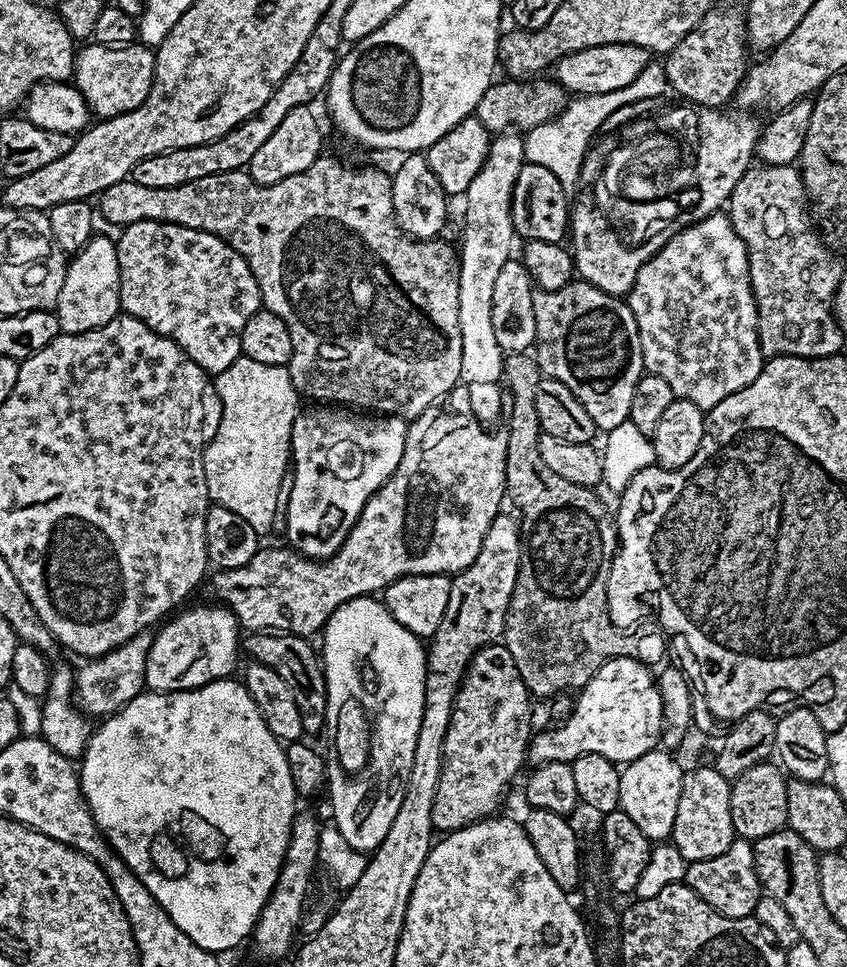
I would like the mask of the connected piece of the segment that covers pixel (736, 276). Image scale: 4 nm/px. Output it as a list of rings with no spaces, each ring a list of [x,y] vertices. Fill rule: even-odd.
[[[719,211],[706,218],[689,223],[689,225],[689,228],[682,230],[680,228],[669,235],[668,241],[662,246],[662,250],[658,250],[658,254],[654,254],[654,258],[650,258],[650,262],[646,262],[646,266],[642,266],[642,270],[638,272],[638,278],[626,299],[634,318],[638,322],[638,330],[642,338],[642,358],[644,359],[645,373],[649,376],[663,378],[669,384],[675,399],[694,402],[694,406],[707,410],[718,406],[724,398],[730,398],[730,394],[750,386],[750,382],[754,382],[754,378],[758,378],[758,374],[763,370],[766,354],[760,349],[760,315],[756,305],[756,296],[752,293],[748,251],[742,242],[742,238],[738,238],[732,220],[723,211]]]

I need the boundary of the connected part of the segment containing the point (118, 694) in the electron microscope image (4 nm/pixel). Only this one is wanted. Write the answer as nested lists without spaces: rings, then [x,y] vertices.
[[[140,632],[130,642],[124,642],[104,656],[91,657],[74,676],[74,692],[78,697],[79,707],[89,718],[107,718],[114,715],[122,706],[139,696],[146,688],[146,658],[152,645],[153,633]]]

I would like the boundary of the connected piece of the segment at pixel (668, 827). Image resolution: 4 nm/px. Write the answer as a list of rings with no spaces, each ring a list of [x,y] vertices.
[[[655,748],[621,769],[619,778],[619,809],[626,813],[650,842],[671,837],[678,801],[681,798],[684,770],[665,749]]]

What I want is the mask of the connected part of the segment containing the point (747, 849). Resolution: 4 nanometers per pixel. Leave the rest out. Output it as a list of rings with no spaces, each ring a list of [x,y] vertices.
[[[733,838],[730,846],[718,858],[693,860],[684,872],[683,883],[698,894],[714,910],[726,918],[746,918],[756,911],[762,895],[760,879],[754,866],[753,841]]]

